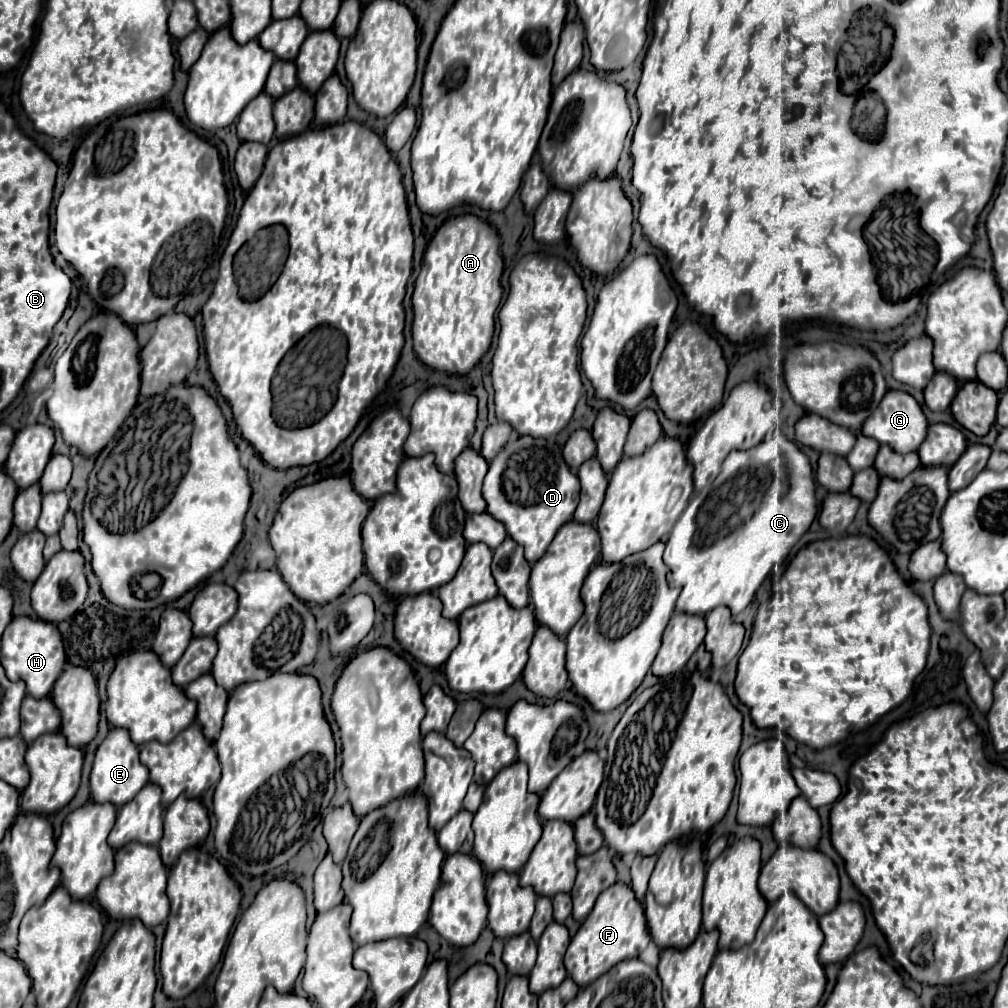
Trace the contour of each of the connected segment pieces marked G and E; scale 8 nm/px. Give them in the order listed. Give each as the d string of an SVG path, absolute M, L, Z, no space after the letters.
M890 389L886 397L880 401L878 409L874 409L874 413L864 421L862 433L866 433L868 437L874 437L882 445L894 447L898 453L908 453L908 451L916 451L918 445L924 441L926 427L928 427L928 421L918 401L904 389Z
M110 729L110 733L104 737L104 741L98 745L94 755L94 765L90 773L90 791L92 801L98 803L114 803L116 807L124 805L126 801L132 801L134 795L148 783L148 769L140 765L138 761L138 745L130 741L130 735L126 729Z

